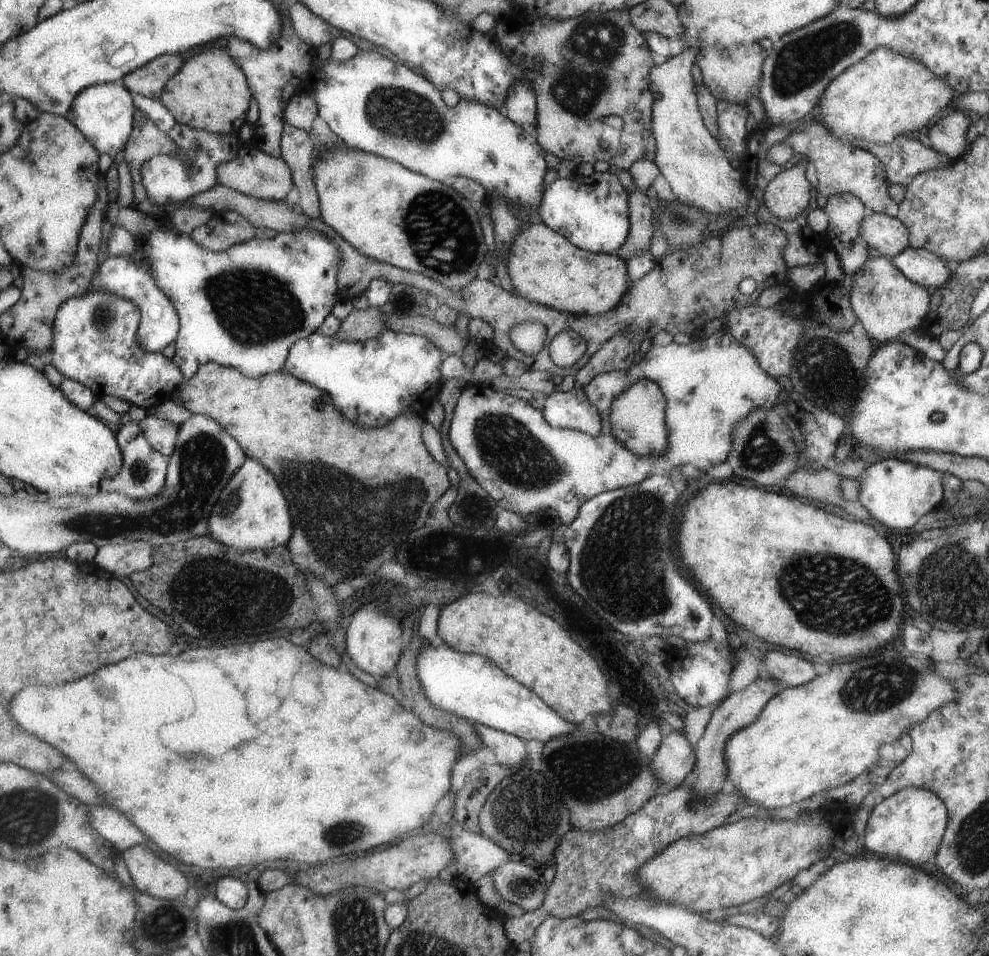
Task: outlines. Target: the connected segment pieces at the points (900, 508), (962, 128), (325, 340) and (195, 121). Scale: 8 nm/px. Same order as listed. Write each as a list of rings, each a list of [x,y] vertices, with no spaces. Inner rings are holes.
[[[880,459],[859,476],[861,502],[878,522],[898,530],[912,528],[921,516],[936,509],[945,496],[946,473],[902,459]]]
[[[958,109],[938,118],[928,132],[932,148],[953,161],[964,156],[968,148],[966,136],[971,124],[970,119]]]
[[[383,330],[378,337],[369,341],[343,341],[336,337],[327,337],[318,332],[301,338],[289,350],[288,360],[284,371],[294,378],[302,379],[308,384],[326,391],[333,399],[334,406],[350,421],[358,426],[386,426],[406,411],[422,413],[419,404],[436,390],[434,382],[440,382],[440,349],[430,344],[426,337],[393,331]]]
[[[210,48],[186,60],[186,66],[182,66],[161,90],[160,101],[178,123],[201,131],[232,134],[246,124],[246,110],[253,95],[244,73],[222,48]]]

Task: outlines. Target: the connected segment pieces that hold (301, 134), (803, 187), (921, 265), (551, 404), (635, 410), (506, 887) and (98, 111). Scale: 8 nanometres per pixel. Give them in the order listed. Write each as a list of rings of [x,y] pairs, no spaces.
[[[283,122],[281,157],[293,171],[293,185],[300,194],[300,206],[310,218],[320,217],[319,194],[313,181],[315,144],[309,131]]]
[[[807,161],[778,173],[763,191],[764,205],[775,216],[785,220],[795,219],[811,200],[811,186],[804,177]]]
[[[910,246],[891,260],[912,282],[920,286],[944,286],[953,277],[952,265],[924,248]]]
[[[573,387],[567,392],[552,392],[545,398],[543,409],[550,426],[576,429],[595,437],[601,433],[601,414],[584,389]]]
[[[647,378],[638,379],[613,402],[612,413],[609,416],[613,433],[637,455],[649,457],[664,453],[669,446],[669,428],[665,419],[667,406],[668,400],[657,382]]]
[[[512,857],[488,873],[494,889],[502,899],[521,906],[525,911],[535,911],[545,899],[546,886],[542,869],[520,857]]]
[[[122,81],[92,85],[78,95],[67,117],[82,130],[102,154],[115,157],[126,146],[128,137],[134,129],[133,114],[136,108],[133,95]]]

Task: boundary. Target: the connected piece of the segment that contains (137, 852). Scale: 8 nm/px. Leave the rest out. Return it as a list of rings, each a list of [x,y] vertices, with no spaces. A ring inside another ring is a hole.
[[[135,844],[122,853],[138,891],[159,899],[183,899],[188,890],[186,876],[148,850],[146,844]]]

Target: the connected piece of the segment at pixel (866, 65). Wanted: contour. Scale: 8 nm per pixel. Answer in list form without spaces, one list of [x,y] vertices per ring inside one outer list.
[[[882,47],[873,50],[860,62],[849,66],[826,88],[818,104],[820,107],[818,122],[841,143],[853,144],[853,141],[861,140],[887,145],[898,135],[916,132],[932,122],[931,119],[936,118],[939,110],[951,104],[954,94],[957,92],[949,83],[935,75],[924,63],[910,59],[908,55],[898,54],[888,47]]]

